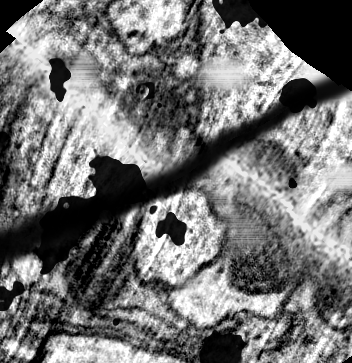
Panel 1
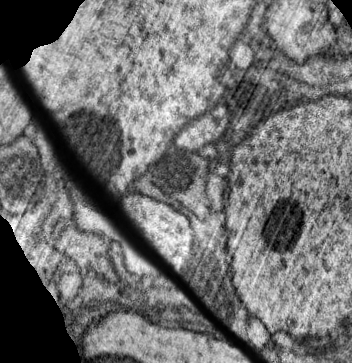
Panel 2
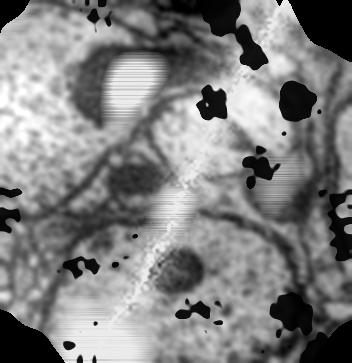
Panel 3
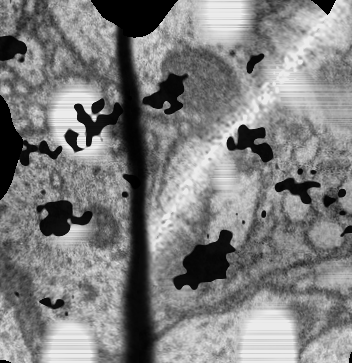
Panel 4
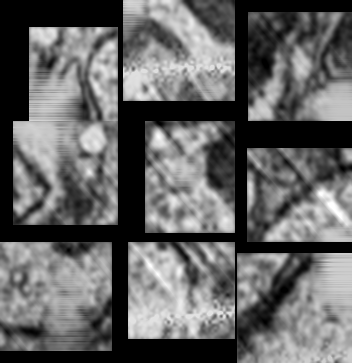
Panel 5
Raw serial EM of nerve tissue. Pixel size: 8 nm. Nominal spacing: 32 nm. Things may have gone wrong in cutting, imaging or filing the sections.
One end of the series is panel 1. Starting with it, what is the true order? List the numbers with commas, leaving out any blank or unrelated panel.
1, 2, 3, 5, 4

